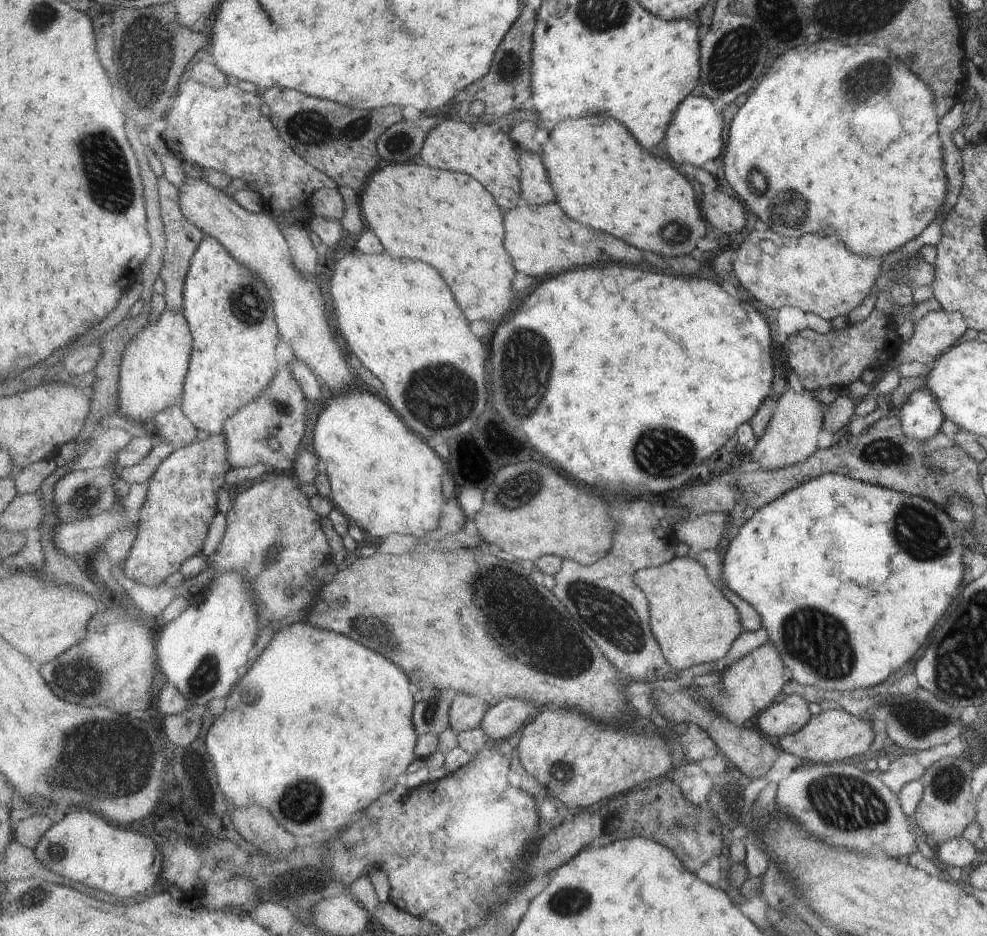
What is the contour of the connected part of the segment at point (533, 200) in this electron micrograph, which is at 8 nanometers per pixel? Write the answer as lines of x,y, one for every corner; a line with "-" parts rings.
519,150
518,161
522,168
522,193
528,204
539,206
556,202
554,186
550,183
549,173
541,153

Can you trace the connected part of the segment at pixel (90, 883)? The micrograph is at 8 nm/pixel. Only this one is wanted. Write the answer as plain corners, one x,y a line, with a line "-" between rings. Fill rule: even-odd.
85,810
75,814
71,812
55,823
44,834
35,851
39,862
54,873
69,881
117,896
119,900
129,900
151,890
163,874
159,866
163,859
162,853
157,851
151,838
133,830
123,830

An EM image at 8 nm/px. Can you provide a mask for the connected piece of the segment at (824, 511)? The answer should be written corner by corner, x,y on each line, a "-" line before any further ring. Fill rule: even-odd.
826,473
785,492
770,504
755,510
753,516
737,528
737,534
729,541
723,556
721,582
755,610
769,636
768,642
773,644
783,667
787,667
791,679
797,684
813,686
820,691
845,693
858,688
866,689
882,683
891,673
899,670
902,664
909,662
919,650
919,646
925,642
929,630
935,626
935,620
947,610
961,584
965,569
961,562
965,540
965,536
961,534
962,530
961,524
955,522
933,502
922,497
871,485
836,473

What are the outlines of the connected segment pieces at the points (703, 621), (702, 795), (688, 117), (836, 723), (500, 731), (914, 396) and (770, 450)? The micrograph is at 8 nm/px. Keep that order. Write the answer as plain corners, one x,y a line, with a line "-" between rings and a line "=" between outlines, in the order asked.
691,557
643,569
635,581
650,600
653,633
675,673
724,658
742,632
735,608
709,581
704,567
=
699,762
684,763
685,776
681,782
682,793
686,801
695,808
707,808
709,792
713,779
705,773
=
689,95
678,108
666,132
666,152
677,164
691,164
701,169
707,160
715,160
721,154
723,148
721,130
723,130
723,120
719,112
715,112
709,99
703,95
=
836,709
820,711
811,715
811,719
798,731
791,735
779,736
780,753
791,754
801,761
810,763
829,764
841,763
847,758
855,758
859,754
868,754
873,740
871,723
861,720
847,712
=
507,698
489,709
482,728
490,740
508,740
521,726
525,727
529,723
533,718
531,709
536,706
537,704
523,698
=
929,388
911,392
905,403
895,413
901,430
913,440
931,440
940,430
943,414
931,396
=
789,387
778,398
771,419
759,440
754,444
751,461
754,460
762,470
775,470
783,466
791,466
806,460
815,450
816,437
822,429
823,411
819,401
815,400
812,392
794,392

